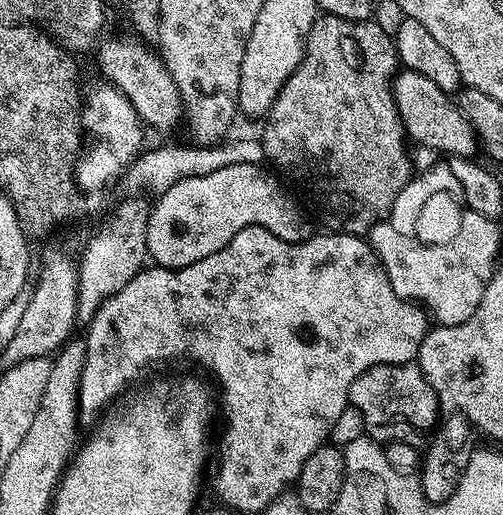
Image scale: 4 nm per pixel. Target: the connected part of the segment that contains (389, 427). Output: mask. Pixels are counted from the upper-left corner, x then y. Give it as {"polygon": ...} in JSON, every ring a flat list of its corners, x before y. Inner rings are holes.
{"polygon":[[415,361,369,367,369,371,353,379,353,387,349,387,349,405,368,425,366,436,380,443,418,446,419,441,426,442,440,424,439,400]]}

